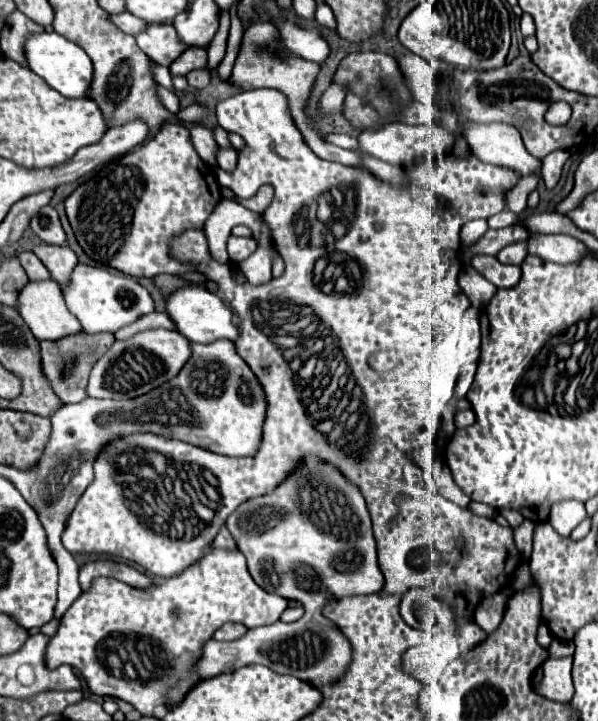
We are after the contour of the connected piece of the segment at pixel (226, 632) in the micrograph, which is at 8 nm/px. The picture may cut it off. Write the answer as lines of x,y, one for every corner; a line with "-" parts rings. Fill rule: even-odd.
227,623
224,624
220,629
217,630
217,637
213,637
218,641
232,641
235,638
240,638
242,637
245,632
247,632
247,628
243,626
242,624
237,624
237,623
-
234,631
239,631
239,635
237,637
231,638
231,635
233,635
235,632

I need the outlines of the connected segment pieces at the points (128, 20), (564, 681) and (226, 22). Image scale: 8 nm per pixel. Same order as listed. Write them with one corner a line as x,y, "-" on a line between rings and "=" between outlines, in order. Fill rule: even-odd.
121,12
121,14
111,16
111,22
113,22
117,28
121,28
123,32
131,34
131,36
135,36
137,32
141,32
141,30
147,28
147,24
145,24
143,20
139,20
137,16
133,16
133,14
129,14
129,12
=
571,658
547,660
543,664
541,682
533,686
535,692
555,702
571,702
571,696
575,694
575,688
571,682
571,664
573,664
=
228,10
220,12
219,29
207,49
207,68
216,68
226,53
226,43
230,29
230,14

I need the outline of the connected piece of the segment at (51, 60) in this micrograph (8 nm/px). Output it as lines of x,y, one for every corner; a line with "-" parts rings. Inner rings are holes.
41,32
41,34
29,34
25,42
25,56
27,66
41,76
49,88
57,90
65,98
83,98
89,90
91,78
93,78
93,64
83,48
79,48
75,42
69,42
57,32

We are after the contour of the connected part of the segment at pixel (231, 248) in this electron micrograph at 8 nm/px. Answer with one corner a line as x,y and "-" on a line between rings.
229,236
227,240
227,252
229,252
229,260
233,264
239,264
241,260
245,260
251,252
255,252
257,242
253,238
237,238
237,236

